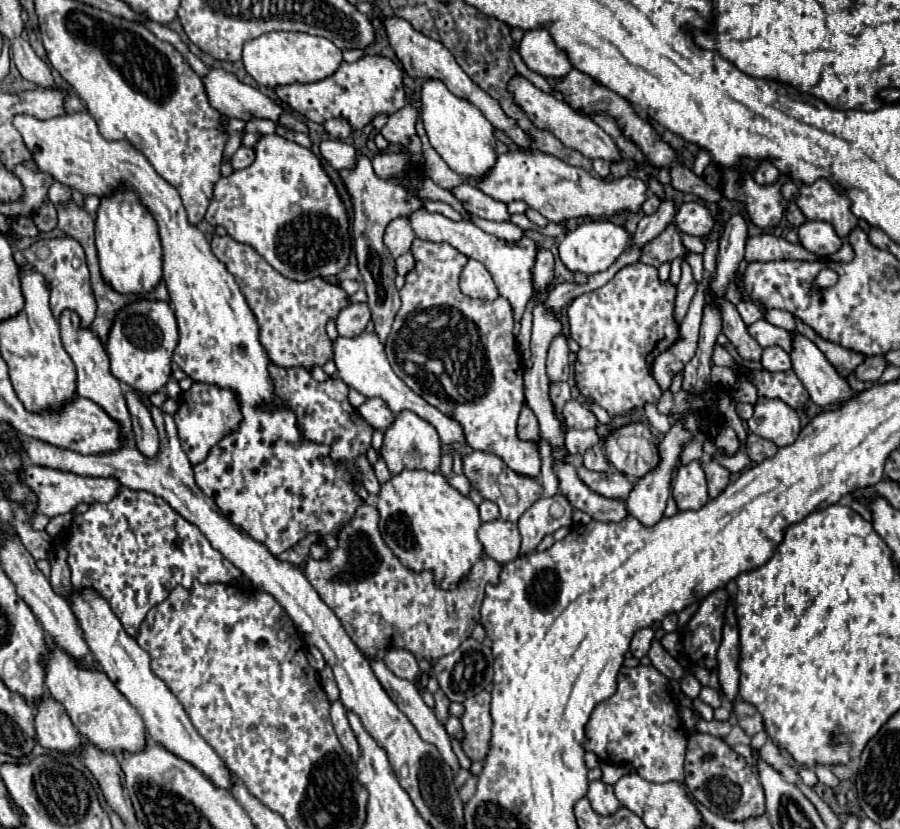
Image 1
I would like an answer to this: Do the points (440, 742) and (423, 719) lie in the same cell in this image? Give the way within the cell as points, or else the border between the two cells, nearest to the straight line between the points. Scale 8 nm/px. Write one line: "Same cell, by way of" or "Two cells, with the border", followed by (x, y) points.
Same cell, by way of (440, 736)

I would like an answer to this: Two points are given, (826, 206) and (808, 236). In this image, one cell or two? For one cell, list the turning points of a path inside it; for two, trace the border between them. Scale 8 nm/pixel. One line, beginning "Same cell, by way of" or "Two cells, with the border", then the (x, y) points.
Two cells, with the border (806, 220), (831, 223), (837, 235), (844, 240)

